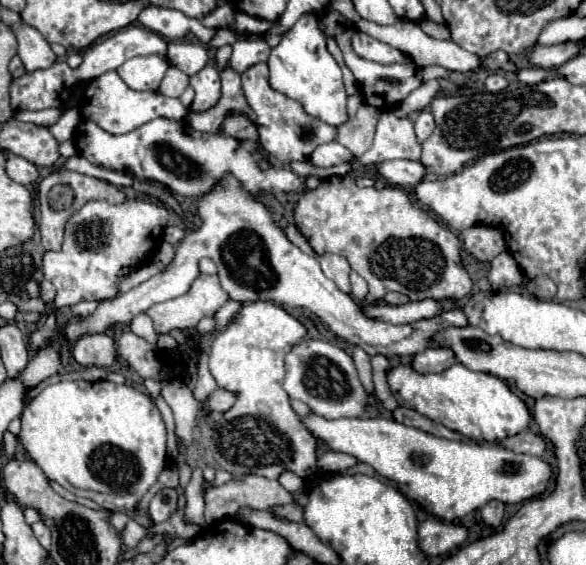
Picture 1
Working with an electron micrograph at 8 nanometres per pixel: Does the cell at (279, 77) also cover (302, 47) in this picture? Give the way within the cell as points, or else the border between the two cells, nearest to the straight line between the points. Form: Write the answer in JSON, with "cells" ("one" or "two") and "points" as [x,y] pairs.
{"cells":"one","points":[[295,80]]}

